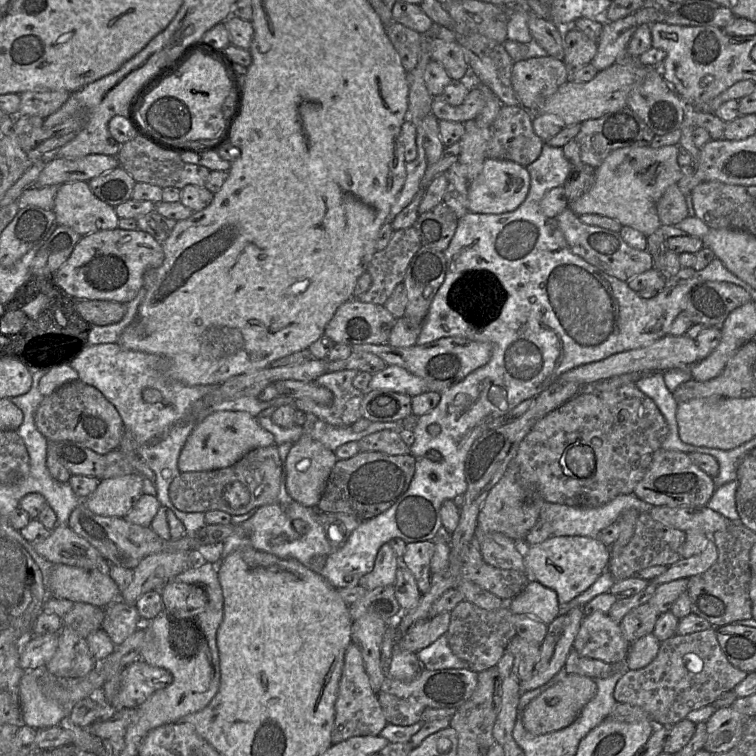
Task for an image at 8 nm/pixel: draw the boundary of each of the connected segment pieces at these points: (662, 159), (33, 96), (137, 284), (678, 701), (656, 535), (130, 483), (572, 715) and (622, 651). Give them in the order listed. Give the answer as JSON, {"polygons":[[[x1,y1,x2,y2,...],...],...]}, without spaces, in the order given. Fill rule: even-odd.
{"polygons":[[[678,145,616,149,595,169,593,186,568,207,576,215,603,215,649,236,662,225,656,209,658,200,669,186,677,184,684,176,684,169,678,164,678,154]],[[67,90,26,91,20,93,18,115,33,115,43,119,56,112,69,98]],[[117,227,82,236,69,258,53,274,55,282,75,299,128,303,143,287,145,272,158,268,163,261,162,244,149,233]],[[715,628,687,635,674,635,661,643,658,655,646,667,627,671,617,682,614,699,618,703,638,706,646,711,655,726,671,727,686,719,688,713,713,704,723,693,733,690,748,673,734,667,717,640]],[[641,512,639,514,637,522,636,522,634,534,633,534,631,540,629,541,629,543,626,546,624,546,621,549,620,553,618,555,616,555,616,556,613,556,611,554,611,549,610,549,610,560,608,562,607,571,612,575,612,577,615,579,615,581,618,582,618,581,622,581,624,579,633,577,633,575,635,575,639,571,641,571,643,569,646,569,646,568,649,568,649,567,658,566,658,565,670,566,670,565,674,564,675,562,679,561,680,559,682,559,682,548,683,548,683,545,685,543,685,540,686,540,686,532,684,532,682,530,678,530,678,529,672,528,672,527,669,527,669,526,666,526,666,525,664,525,664,524,654,520,652,518,652,516,649,514,649,512]],[[129,474,100,480,96,490,81,500,96,515,123,518,143,494,143,477]],[[568,674,562,681,534,698,522,716,524,728,533,735,543,735,570,725,597,693,595,680,578,674]],[[602,612,584,616,573,642,573,648,580,655,608,664,622,663,630,647,620,624]]]}

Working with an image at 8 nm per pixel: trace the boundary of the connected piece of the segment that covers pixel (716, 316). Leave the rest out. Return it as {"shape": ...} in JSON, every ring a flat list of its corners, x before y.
{"shape":[[704,281,687,294,685,310,694,325,720,327,733,310,751,300,750,293,738,285]]}

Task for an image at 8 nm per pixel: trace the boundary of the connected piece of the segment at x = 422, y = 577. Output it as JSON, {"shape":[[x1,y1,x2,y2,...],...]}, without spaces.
{"shape":[[433,541,407,543,401,562,412,572,421,594,431,586,431,559,435,552]]}

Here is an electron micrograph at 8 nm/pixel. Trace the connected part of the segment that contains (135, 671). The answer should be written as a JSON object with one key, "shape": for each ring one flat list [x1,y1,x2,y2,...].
{"shape":[[139,659,121,671,121,687,114,699,117,709,136,709,155,691,172,682,172,674]]}

